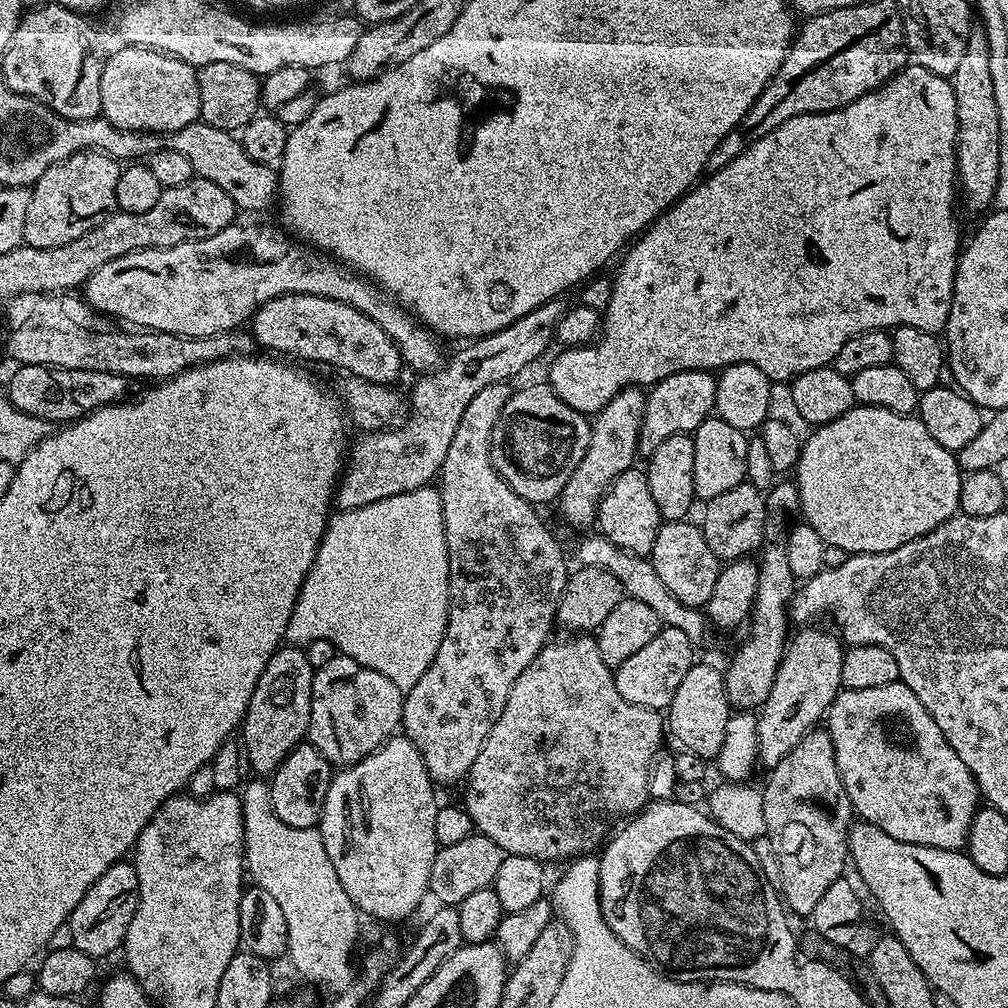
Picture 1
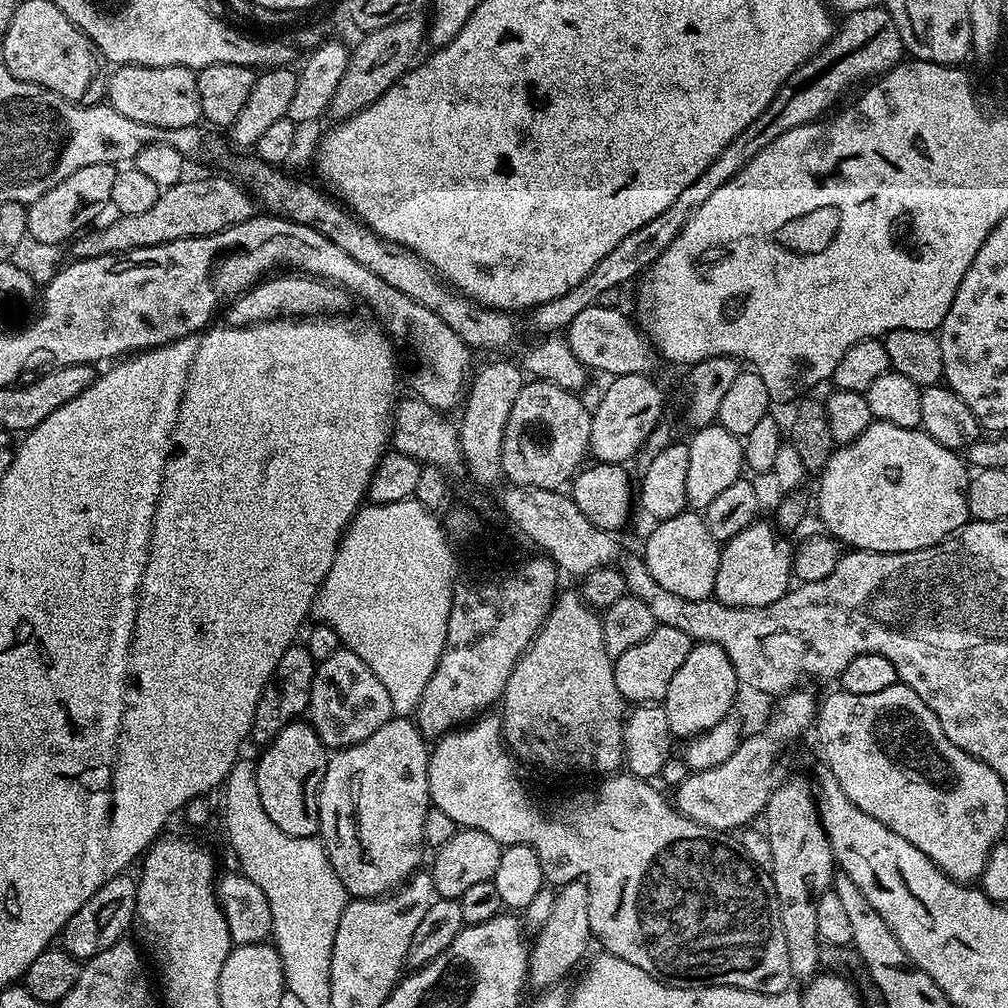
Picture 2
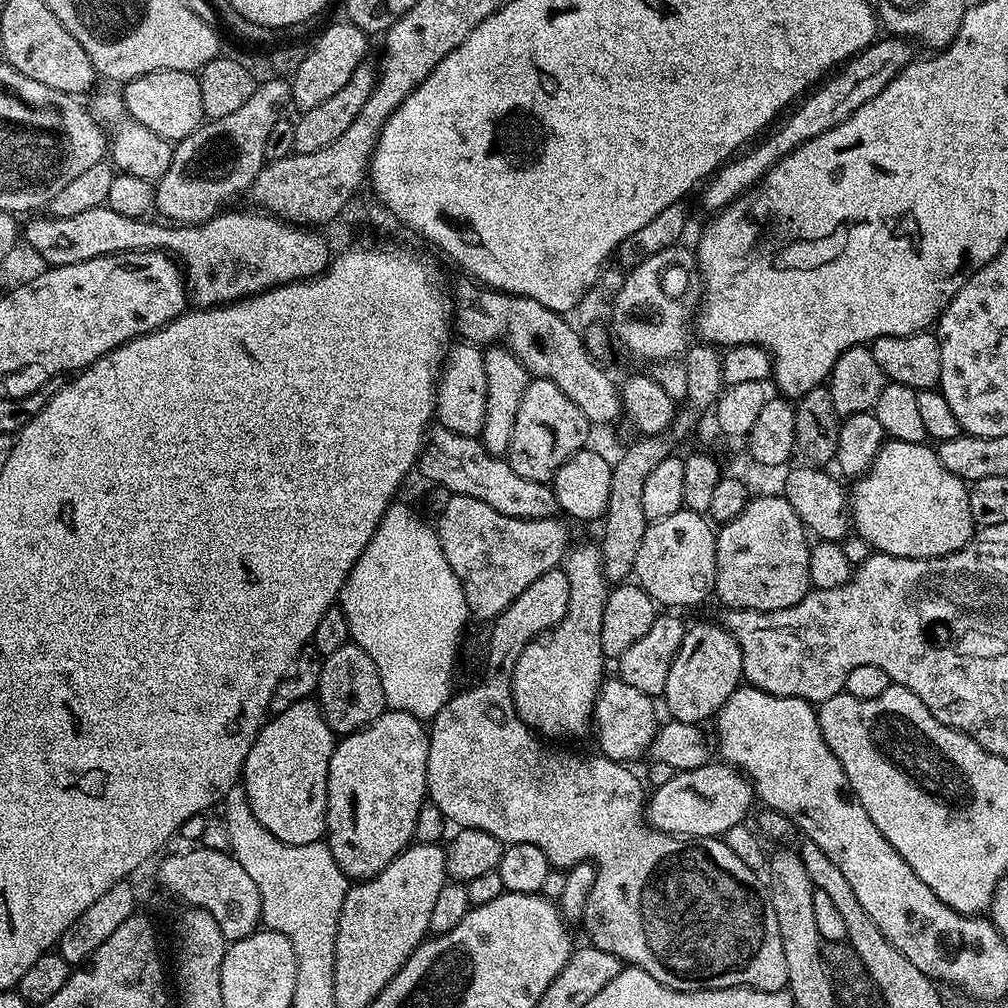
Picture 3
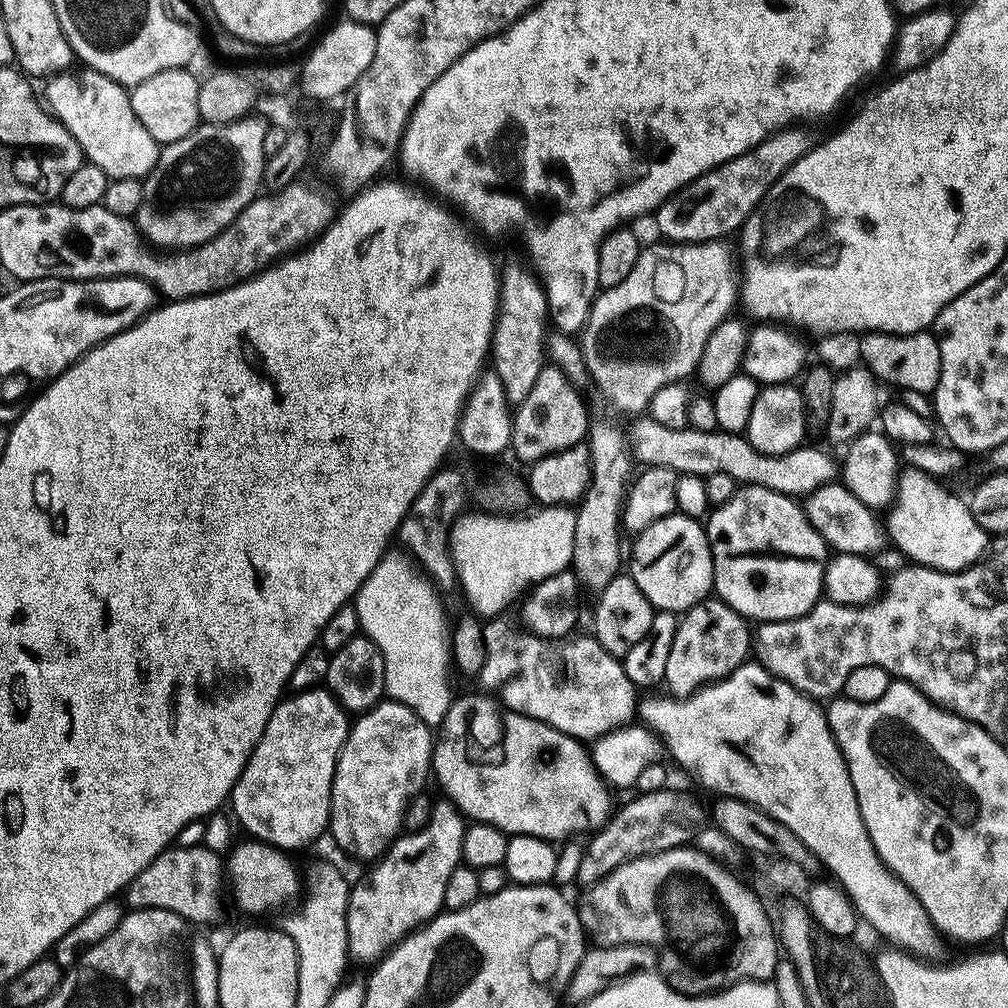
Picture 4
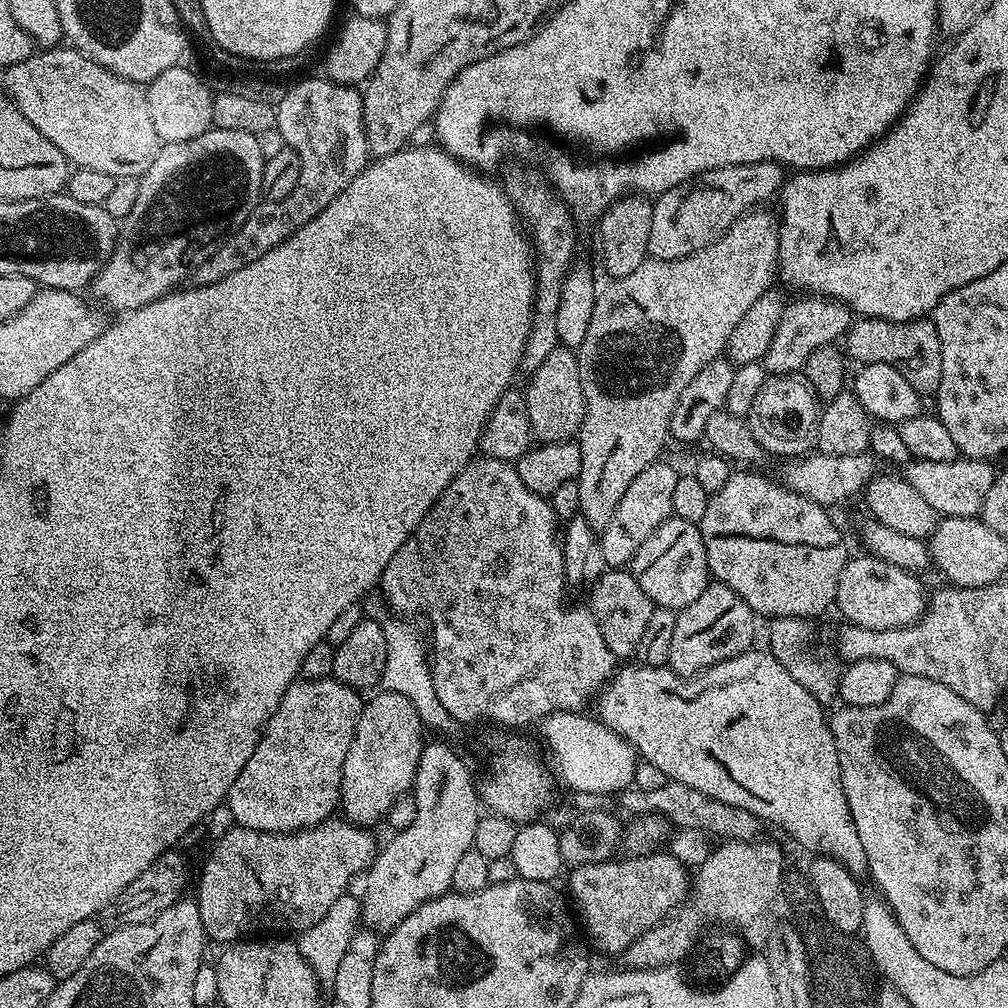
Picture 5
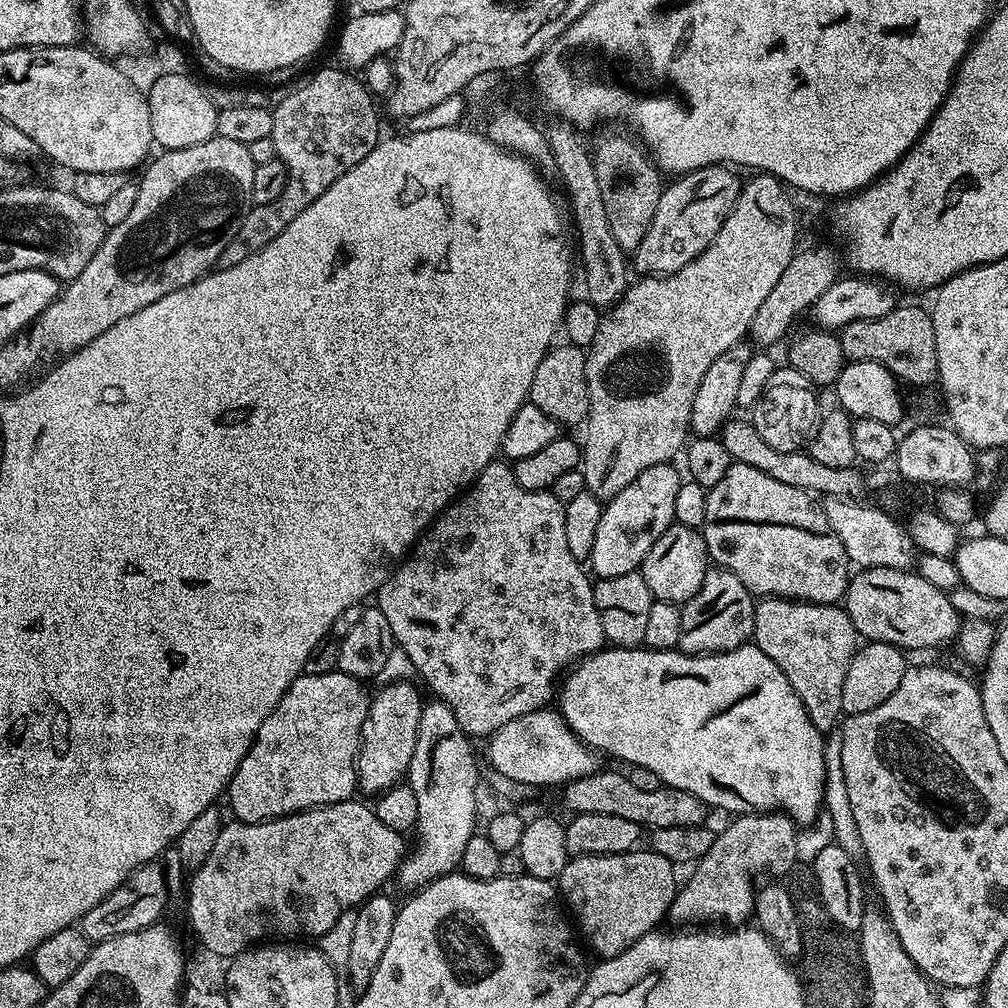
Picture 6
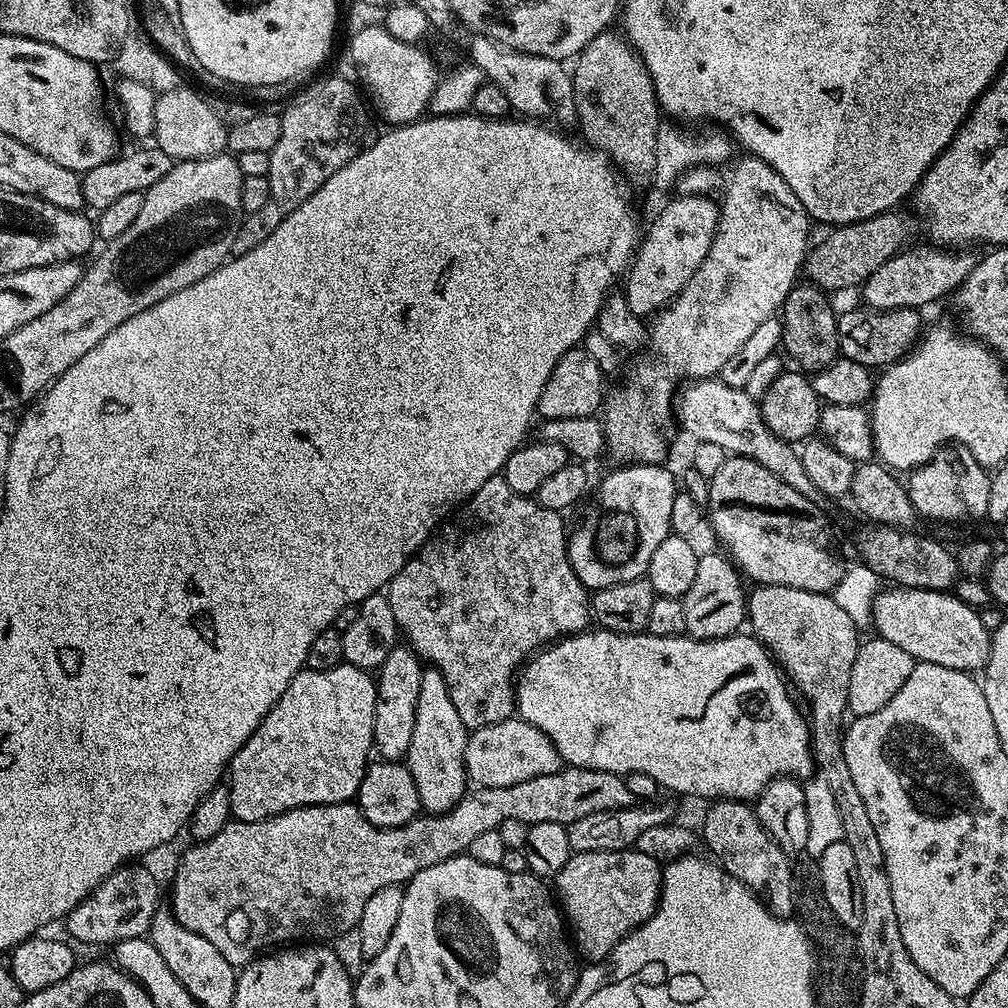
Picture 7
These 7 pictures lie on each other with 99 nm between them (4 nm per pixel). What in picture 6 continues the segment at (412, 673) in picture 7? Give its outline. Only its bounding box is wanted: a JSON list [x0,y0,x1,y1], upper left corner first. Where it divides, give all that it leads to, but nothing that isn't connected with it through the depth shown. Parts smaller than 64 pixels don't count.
[356,680,424,794]

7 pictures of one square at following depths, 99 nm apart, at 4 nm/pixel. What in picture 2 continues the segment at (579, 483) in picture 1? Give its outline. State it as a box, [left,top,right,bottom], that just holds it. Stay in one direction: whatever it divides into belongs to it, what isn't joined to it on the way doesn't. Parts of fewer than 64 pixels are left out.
[588,374,664,464]

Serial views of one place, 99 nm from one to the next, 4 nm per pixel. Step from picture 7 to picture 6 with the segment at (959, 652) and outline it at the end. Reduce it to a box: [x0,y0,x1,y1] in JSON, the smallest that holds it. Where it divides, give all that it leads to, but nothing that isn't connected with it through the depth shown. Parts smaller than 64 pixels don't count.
[842,568,962,650]

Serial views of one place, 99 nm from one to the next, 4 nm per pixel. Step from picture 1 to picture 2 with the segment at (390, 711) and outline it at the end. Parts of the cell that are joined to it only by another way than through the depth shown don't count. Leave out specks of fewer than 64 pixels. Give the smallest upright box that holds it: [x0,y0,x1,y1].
[306,650,394,750]

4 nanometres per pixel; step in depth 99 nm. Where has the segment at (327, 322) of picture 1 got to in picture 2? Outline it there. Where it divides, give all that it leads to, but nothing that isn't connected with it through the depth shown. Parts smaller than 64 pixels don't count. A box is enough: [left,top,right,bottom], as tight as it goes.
[223,274,354,328]

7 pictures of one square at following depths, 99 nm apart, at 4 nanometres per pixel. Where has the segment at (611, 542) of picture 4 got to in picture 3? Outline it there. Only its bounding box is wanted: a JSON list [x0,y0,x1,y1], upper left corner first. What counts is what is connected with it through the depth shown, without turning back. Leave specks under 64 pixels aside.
[512,543,610,742]

